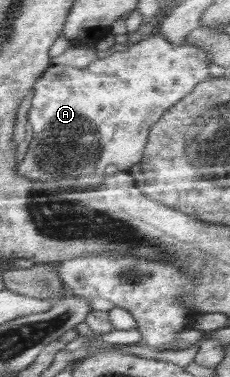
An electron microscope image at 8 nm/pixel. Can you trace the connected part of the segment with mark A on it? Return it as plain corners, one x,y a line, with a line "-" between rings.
151,35
144,40
140,40
136,44
130,44
130,47
122,52
114,52
111,55
106,55
102,59
96,58
92,64
86,66
86,68
76,68
68,65
55,64
51,65
45,74
42,74
41,78
33,84
34,96
31,99
30,112
28,115
28,121
32,125
32,132
34,136
30,147
22,164
18,164
18,173
24,176
27,180
33,182
47,182
54,186
59,186
62,189
76,189
76,190
88,190
88,188
96,188
100,185
106,177
106,168
110,164
116,162
130,162
130,164
140,163
142,156
144,156
144,144
148,140
150,130
158,120
161,120
161,116
169,111
170,107
180,102
185,96
188,96
193,88
200,84
203,80
208,79
210,70
208,66
212,66
213,59
209,56
209,52
202,49
198,45
190,45
190,43
184,43
182,45
176,45
170,43
164,35

